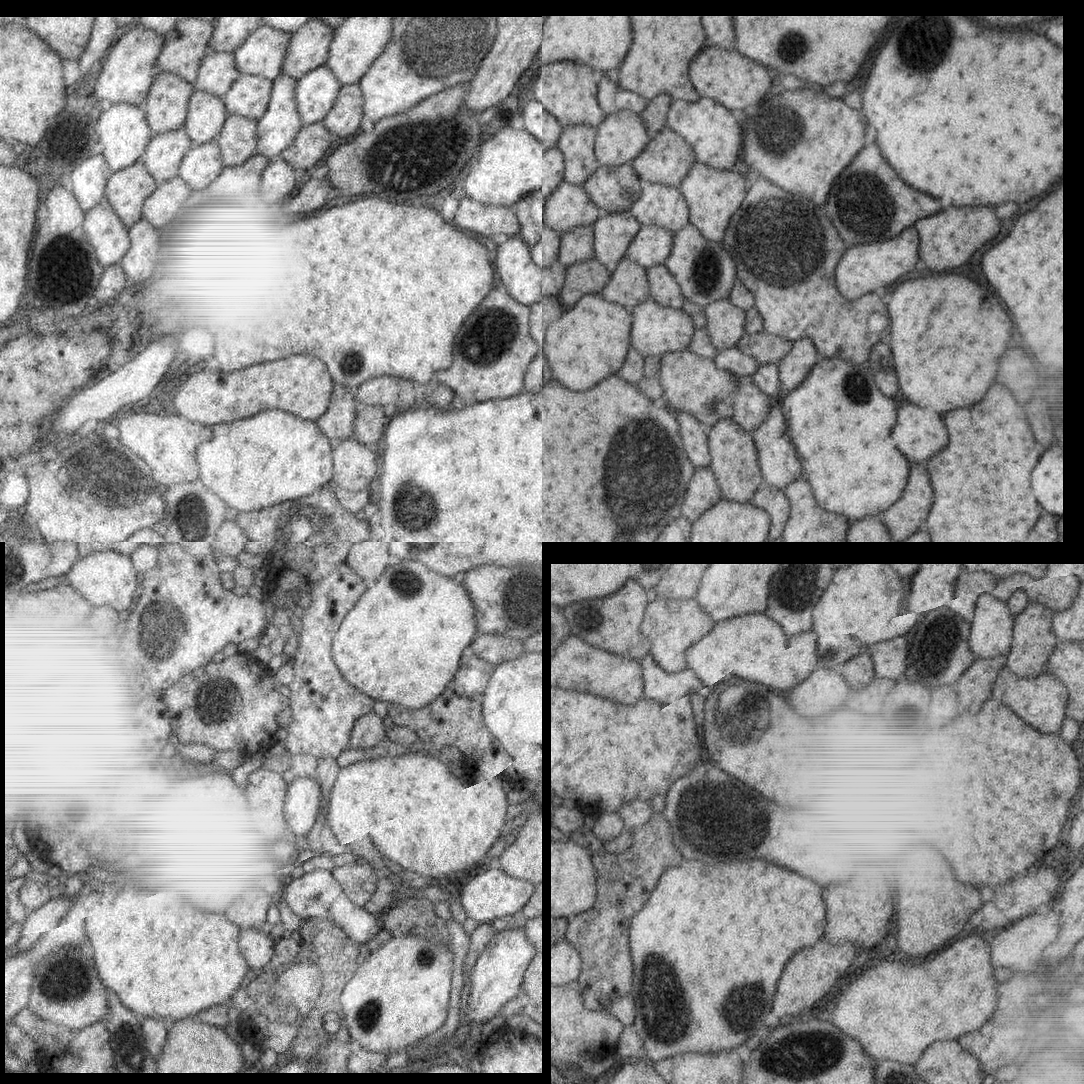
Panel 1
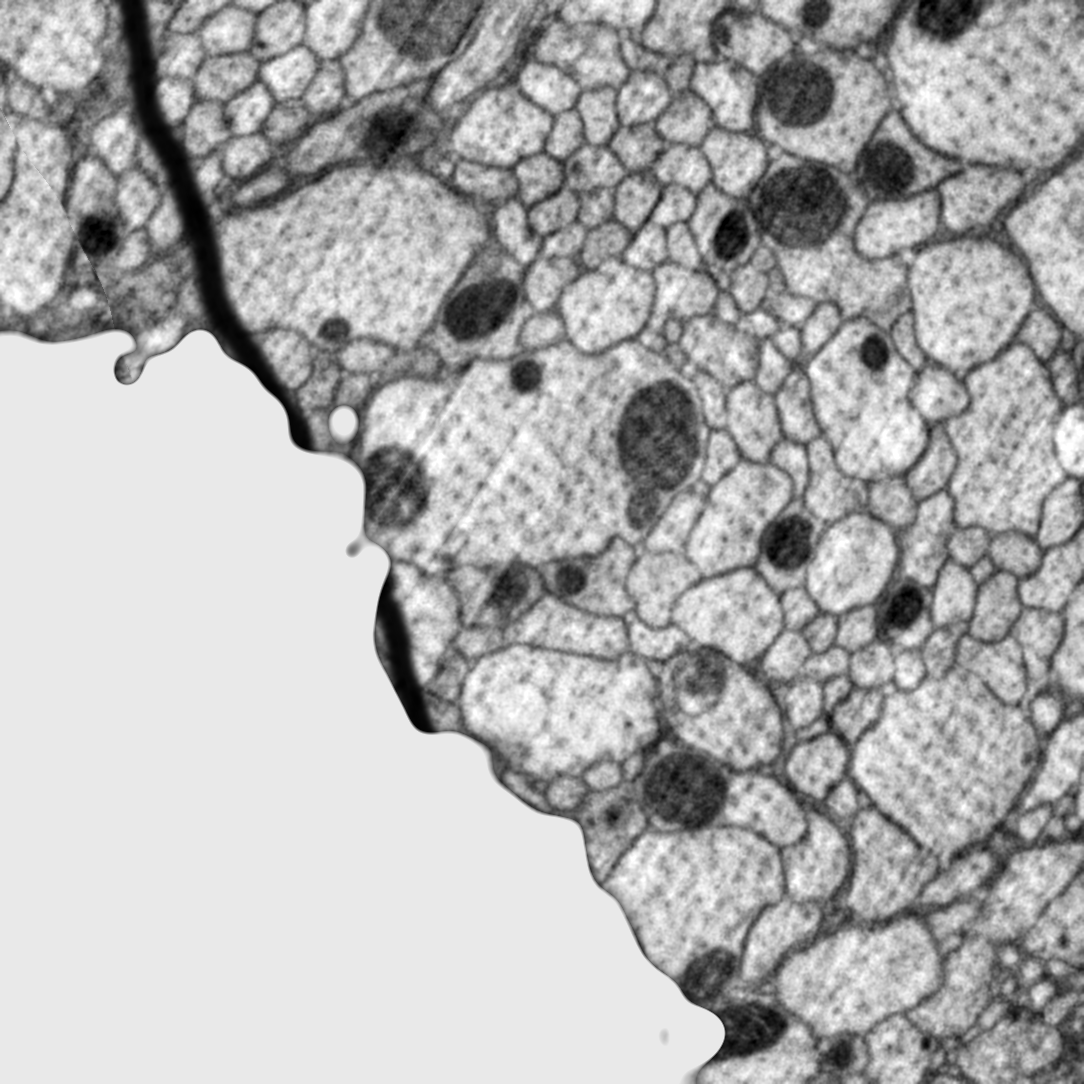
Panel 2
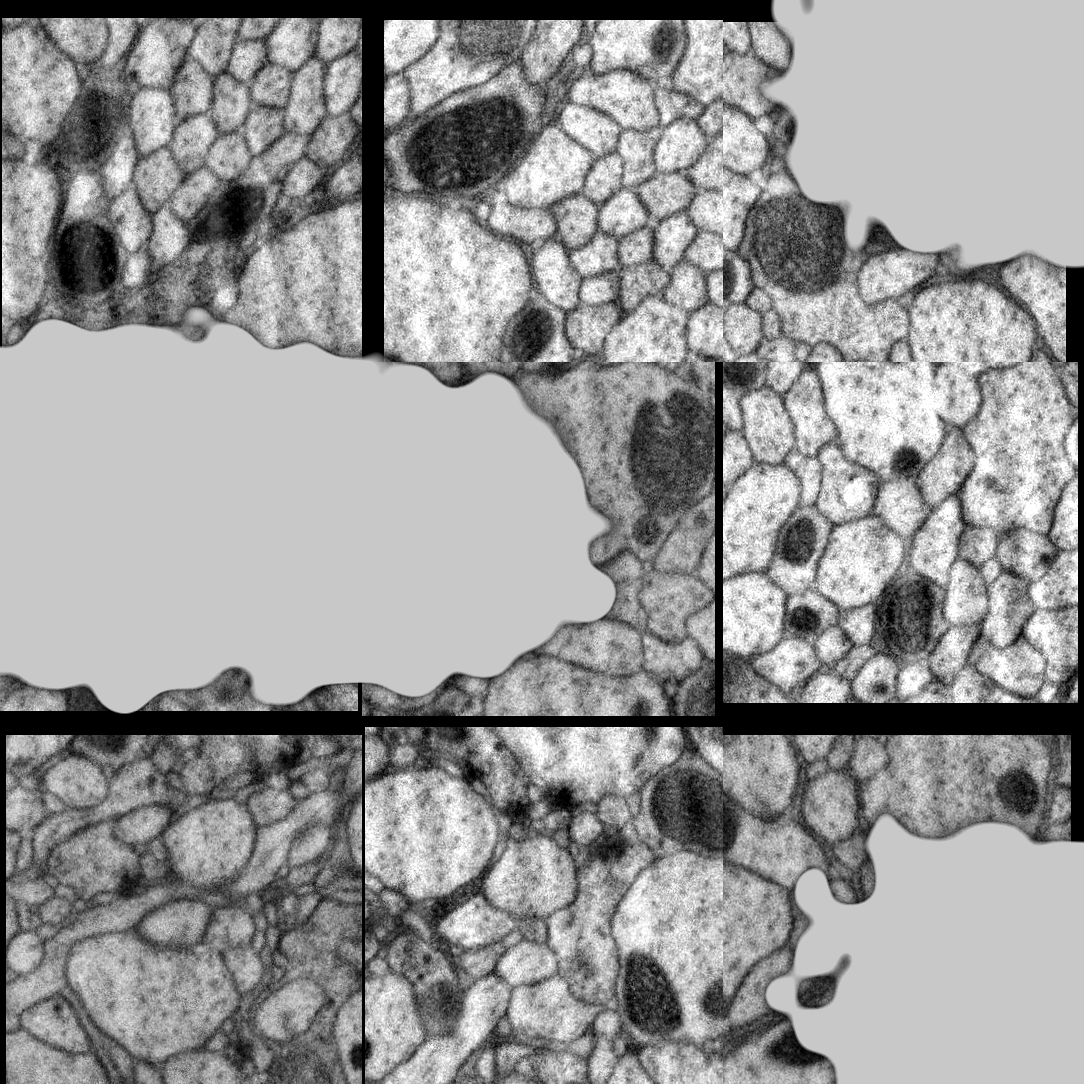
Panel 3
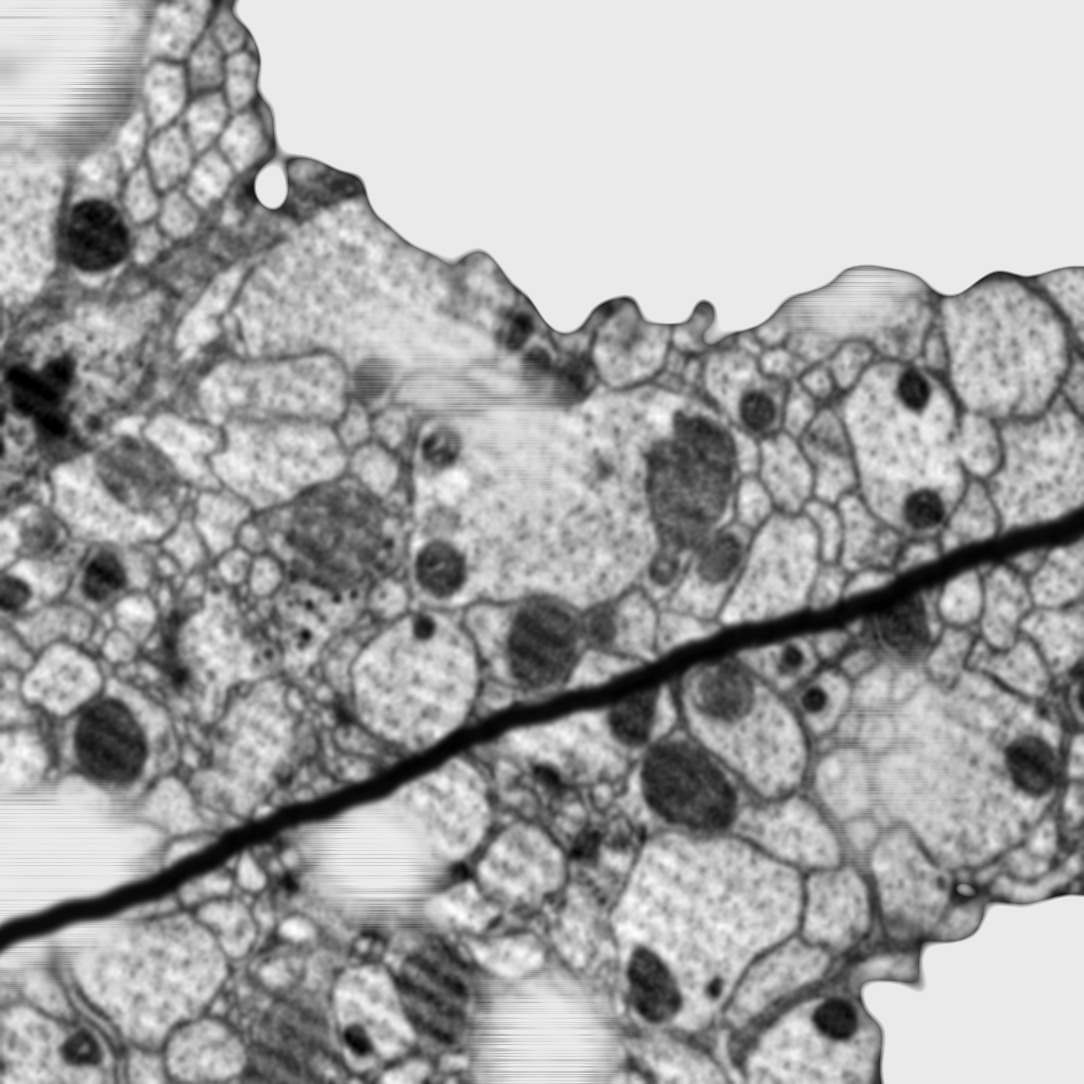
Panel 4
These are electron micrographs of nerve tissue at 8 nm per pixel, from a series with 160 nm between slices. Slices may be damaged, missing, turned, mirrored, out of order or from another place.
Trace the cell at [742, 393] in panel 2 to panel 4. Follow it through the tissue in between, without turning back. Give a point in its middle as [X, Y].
[784, 471]

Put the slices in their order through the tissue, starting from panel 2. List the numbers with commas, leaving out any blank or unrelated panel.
2, 1, 3, 4

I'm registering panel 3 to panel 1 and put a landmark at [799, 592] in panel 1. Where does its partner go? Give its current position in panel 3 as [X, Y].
[798, 544]

